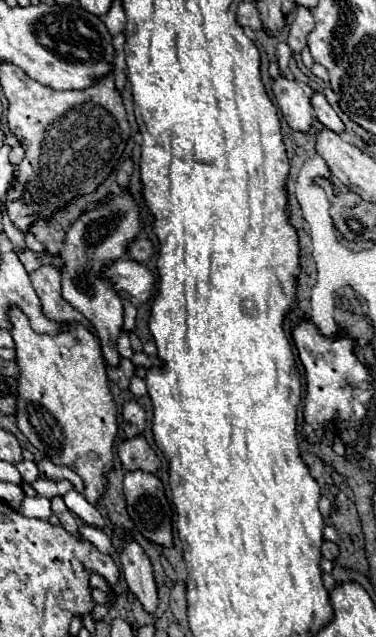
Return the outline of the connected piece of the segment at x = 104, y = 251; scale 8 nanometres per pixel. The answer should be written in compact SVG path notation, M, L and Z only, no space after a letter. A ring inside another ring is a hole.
M124 190L122 194L112 194L104 200L104 204L96 208L88 208L68 230L64 248L60 250L64 258L62 274L62 296L68 300L76 310L80 310L96 328L102 354L108 366L118 368L120 366L120 354L118 354L118 336L122 332L122 302L118 294L112 290L112 284L108 280L96 278L96 272L102 264L110 264L116 258L122 258L128 250L128 242L140 232L140 216L138 206L134 198Z

